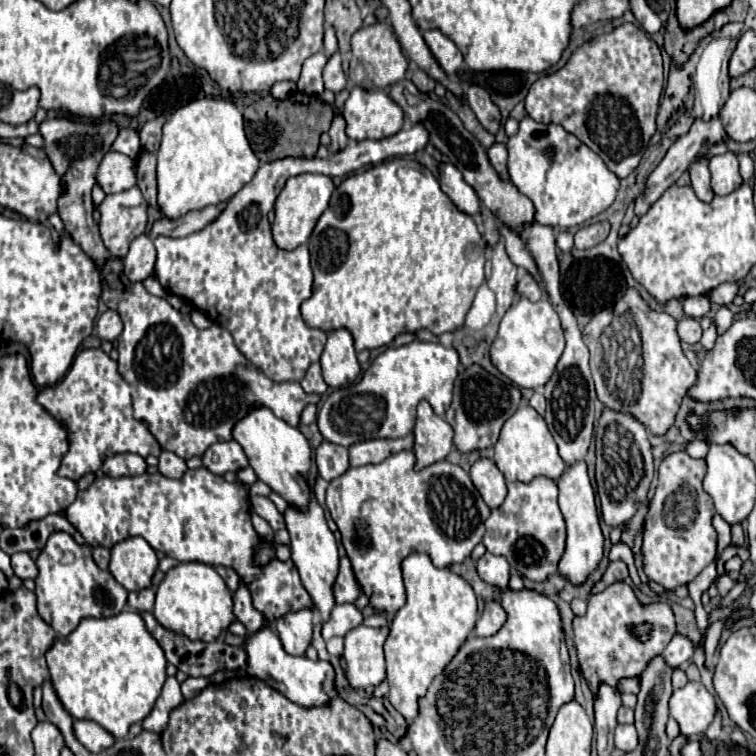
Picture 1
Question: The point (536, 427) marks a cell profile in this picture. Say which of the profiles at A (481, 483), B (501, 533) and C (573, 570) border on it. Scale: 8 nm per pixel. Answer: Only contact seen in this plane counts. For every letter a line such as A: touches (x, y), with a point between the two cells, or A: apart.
A: touches (499, 470)
B: touches (532, 479)
C: touches (561, 473)

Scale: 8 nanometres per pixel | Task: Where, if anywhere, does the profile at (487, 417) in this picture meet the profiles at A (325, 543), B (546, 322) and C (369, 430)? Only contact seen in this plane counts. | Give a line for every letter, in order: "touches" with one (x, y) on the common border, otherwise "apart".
A: apart
B: touches (514, 383)
C: touches (452, 392)

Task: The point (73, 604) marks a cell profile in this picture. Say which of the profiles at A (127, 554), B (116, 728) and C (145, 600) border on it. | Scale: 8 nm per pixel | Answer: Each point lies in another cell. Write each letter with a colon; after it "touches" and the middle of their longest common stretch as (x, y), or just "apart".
A: touches (116, 580)
B: touches (91, 617)
C: touches (126, 600)

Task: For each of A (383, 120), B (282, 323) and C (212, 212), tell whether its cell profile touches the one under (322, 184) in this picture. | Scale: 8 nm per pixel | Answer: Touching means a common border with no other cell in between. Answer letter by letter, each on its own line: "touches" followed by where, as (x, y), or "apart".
A: apart
B: touches (297, 175)
C: apart

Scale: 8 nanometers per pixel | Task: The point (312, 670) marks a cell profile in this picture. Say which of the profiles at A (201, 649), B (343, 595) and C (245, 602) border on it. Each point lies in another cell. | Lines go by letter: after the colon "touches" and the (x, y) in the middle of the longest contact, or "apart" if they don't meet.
A: touches (247, 657)
B: apart
C: touches (260, 630)

